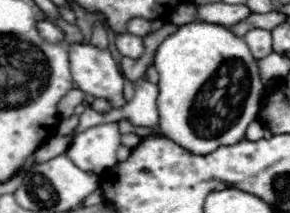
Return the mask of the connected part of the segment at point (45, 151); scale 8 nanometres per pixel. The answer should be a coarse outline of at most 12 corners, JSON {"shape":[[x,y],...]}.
{"shape":[[52,137],[36,149],[34,163],[66,153],[70,137]]}

